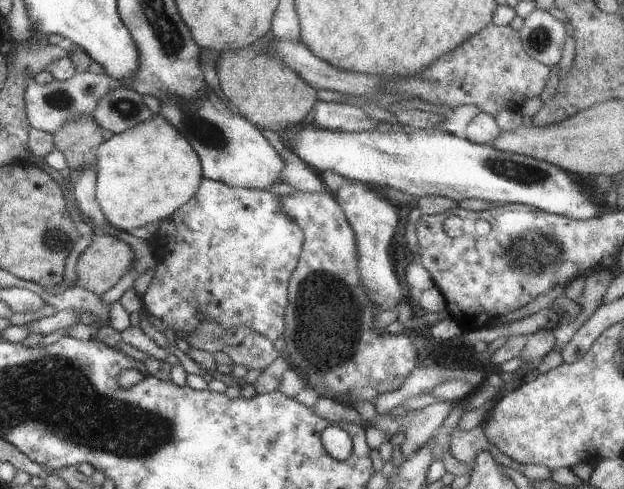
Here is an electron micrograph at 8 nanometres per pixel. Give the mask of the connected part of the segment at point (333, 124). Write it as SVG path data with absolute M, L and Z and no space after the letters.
M316 100L310 110L313 119L309 127L315 129L329 129L329 131L361 132L372 131L377 127L377 121L363 117L365 113L360 107L337 104L333 102L321 102Z

